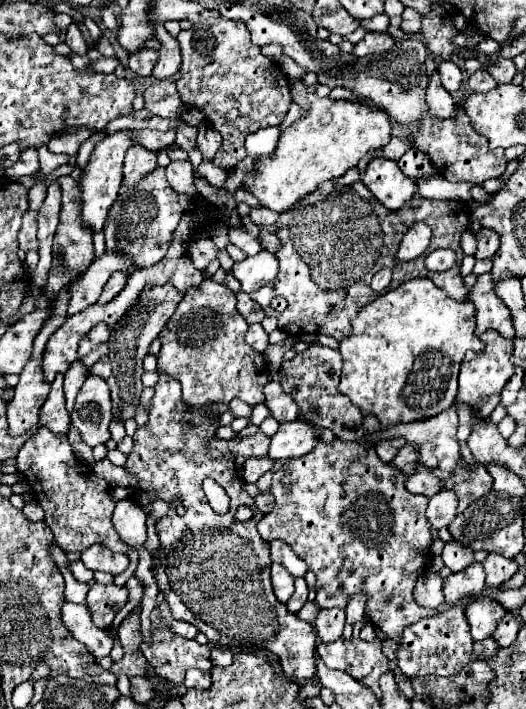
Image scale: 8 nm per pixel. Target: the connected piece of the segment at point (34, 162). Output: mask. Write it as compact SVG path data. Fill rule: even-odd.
M27 148L27 150L21 152L19 162L17 162L13 168L9 168L5 174L7 174L7 178L17 180L17 178L21 178L21 176L25 176L25 174L35 174L37 170L39 170L37 150L35 150L35 148Z

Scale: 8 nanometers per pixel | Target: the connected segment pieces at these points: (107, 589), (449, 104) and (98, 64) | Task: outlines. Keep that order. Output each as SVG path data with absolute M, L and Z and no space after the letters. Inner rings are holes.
M95 583L87 594L87 607L96 626L108 630L115 614L127 602L127 588Z
M433 70L431 78L429 78L429 86L427 86L427 104L433 116L437 118L449 118L455 112L455 100L453 96L443 88L443 84L439 82L439 72Z
M100 57L96 61L90 62L90 68L97 73L111 74L114 73L116 66L119 64L119 61L116 57L107 58Z

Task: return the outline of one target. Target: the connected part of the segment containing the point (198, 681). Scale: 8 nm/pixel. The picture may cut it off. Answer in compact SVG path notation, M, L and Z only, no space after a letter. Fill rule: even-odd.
M191 668L185 676L185 686L187 688L209 688L211 686L211 674Z

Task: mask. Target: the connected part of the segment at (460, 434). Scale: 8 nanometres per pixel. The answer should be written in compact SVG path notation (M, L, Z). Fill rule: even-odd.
M455 403L457 407L459 428L457 428L456 437L459 441L467 441L472 432L472 413L470 407L466 404Z

